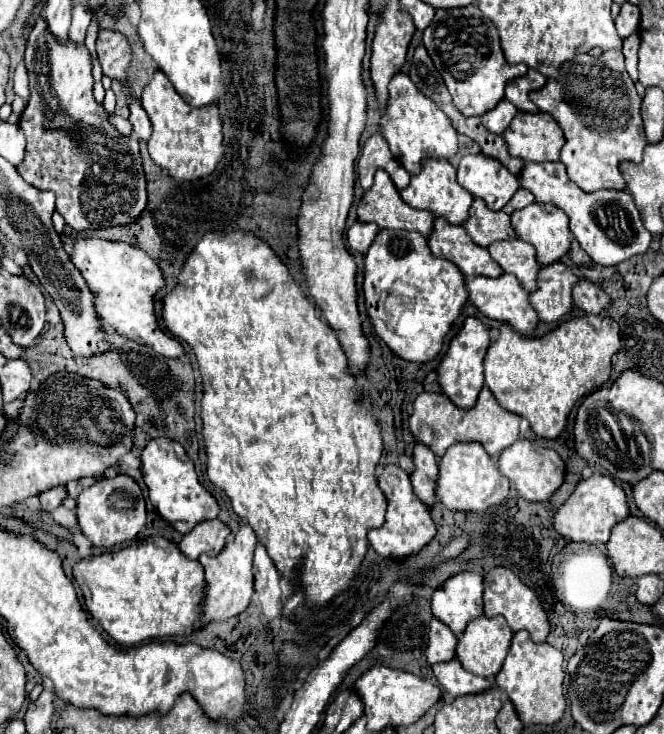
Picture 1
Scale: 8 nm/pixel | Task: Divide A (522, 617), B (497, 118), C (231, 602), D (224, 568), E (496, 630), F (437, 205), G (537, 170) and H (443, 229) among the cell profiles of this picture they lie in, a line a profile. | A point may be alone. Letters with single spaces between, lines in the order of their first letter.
A
B
C D
E
F
G
H

